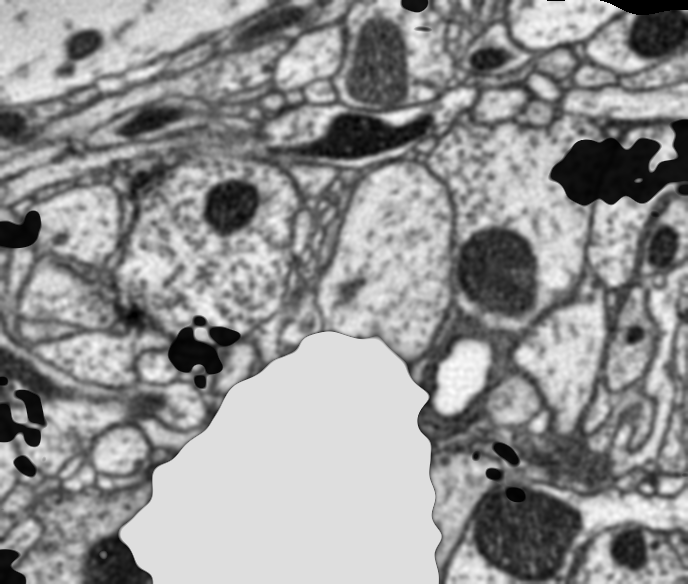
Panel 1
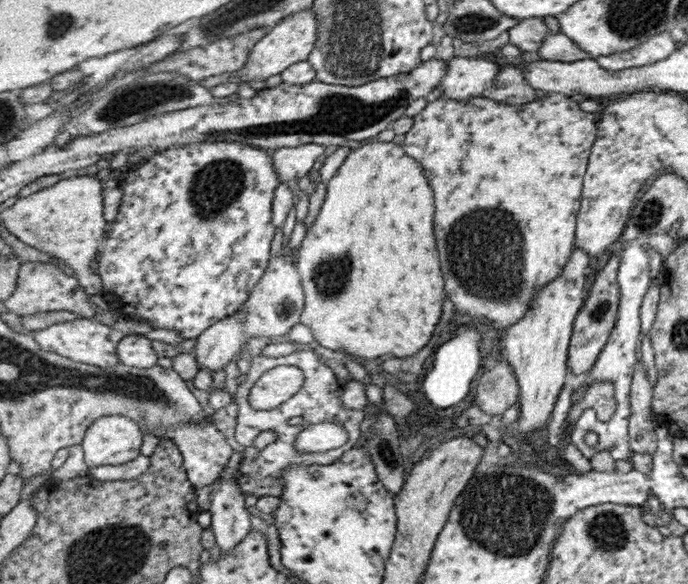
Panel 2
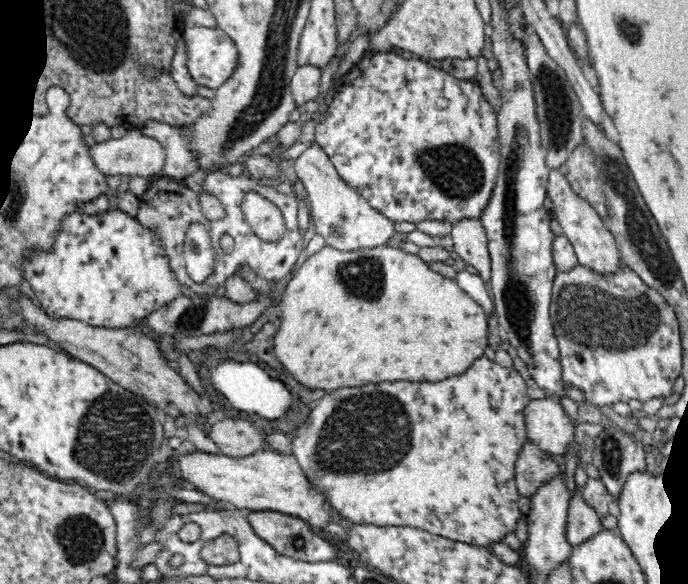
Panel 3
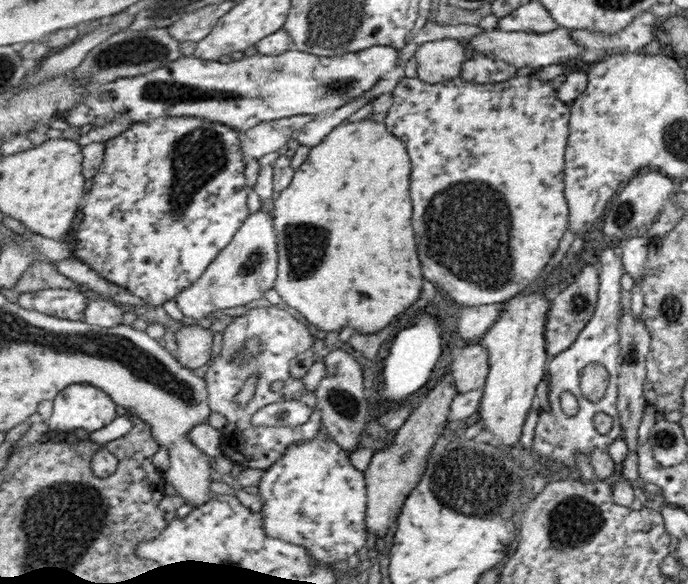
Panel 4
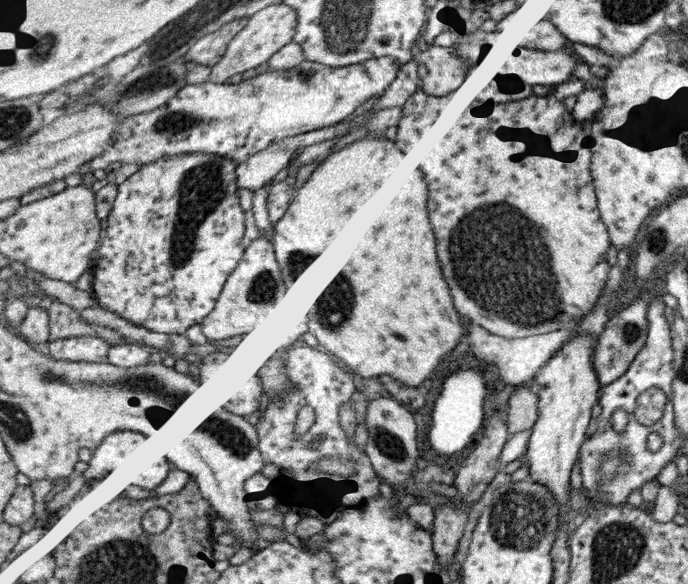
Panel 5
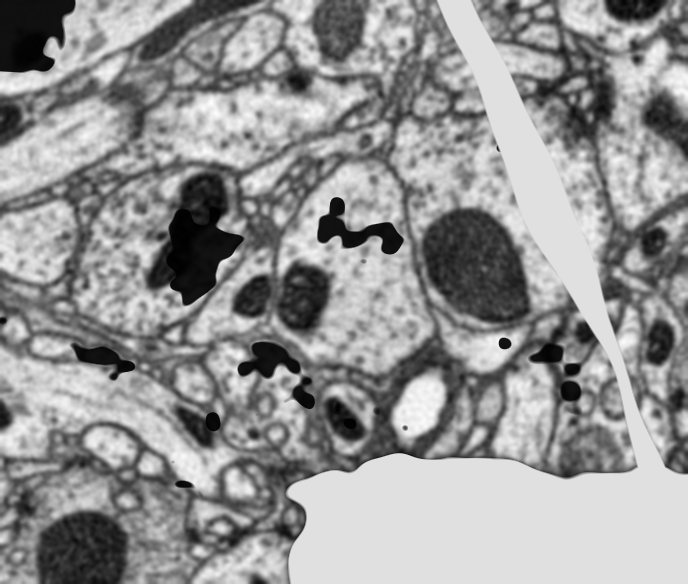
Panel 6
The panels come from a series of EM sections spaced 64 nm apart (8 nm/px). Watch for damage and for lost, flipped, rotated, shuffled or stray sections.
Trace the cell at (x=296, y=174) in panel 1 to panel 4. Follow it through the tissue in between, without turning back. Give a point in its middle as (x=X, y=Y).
(x=274, y=136)

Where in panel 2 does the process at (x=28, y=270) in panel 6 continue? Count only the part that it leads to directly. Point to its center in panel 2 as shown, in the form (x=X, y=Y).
(x=67, y=221)

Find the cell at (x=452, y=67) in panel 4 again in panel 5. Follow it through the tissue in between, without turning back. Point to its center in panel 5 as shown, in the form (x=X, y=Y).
(x=447, y=71)

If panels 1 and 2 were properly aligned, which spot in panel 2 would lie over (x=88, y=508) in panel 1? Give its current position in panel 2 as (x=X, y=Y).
(x=79, y=500)

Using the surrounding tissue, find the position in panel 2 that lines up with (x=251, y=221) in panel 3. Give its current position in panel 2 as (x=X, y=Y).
(x=276, y=400)

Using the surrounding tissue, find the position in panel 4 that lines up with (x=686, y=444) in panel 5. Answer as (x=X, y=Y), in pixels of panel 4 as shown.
(x=634, y=426)

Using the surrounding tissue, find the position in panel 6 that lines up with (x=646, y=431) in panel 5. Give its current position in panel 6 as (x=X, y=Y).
(x=616, y=424)

